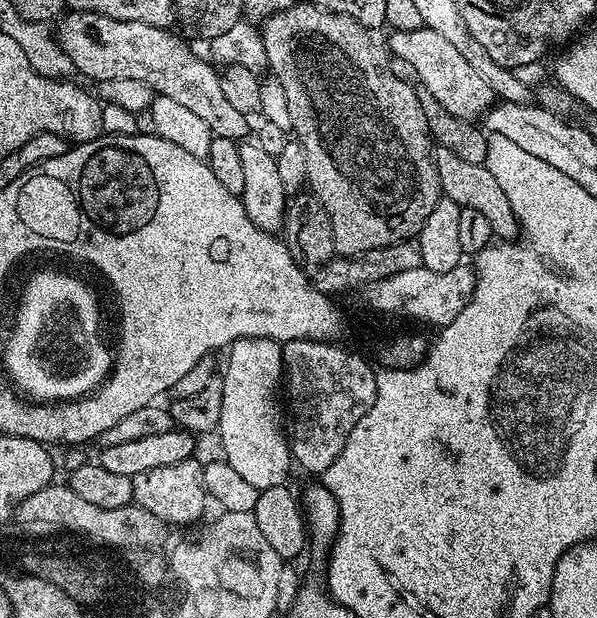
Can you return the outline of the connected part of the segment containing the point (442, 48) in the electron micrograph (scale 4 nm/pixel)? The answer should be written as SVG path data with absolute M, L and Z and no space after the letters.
M428 26L414 32L392 30L389 35L387 49L395 57L406 60L410 68L414 68L415 81L428 90L430 96L434 96L434 100L438 100L438 104L442 104L442 108L450 112L450 116L461 120L476 120L488 113L494 102L490 84L486 84L486 80L482 80L482 76L478 76L478 72L470 68L470 63L459 54L454 44L448 43L440 33Z

